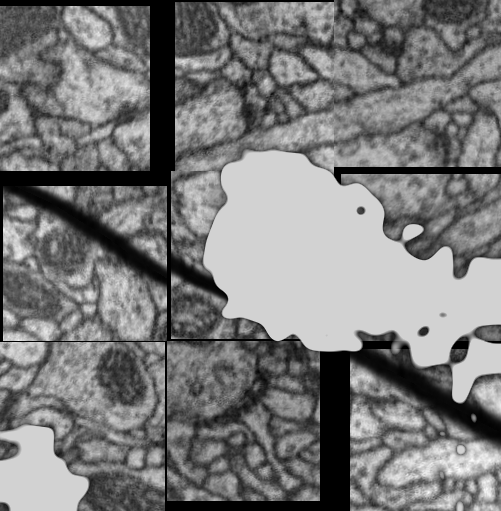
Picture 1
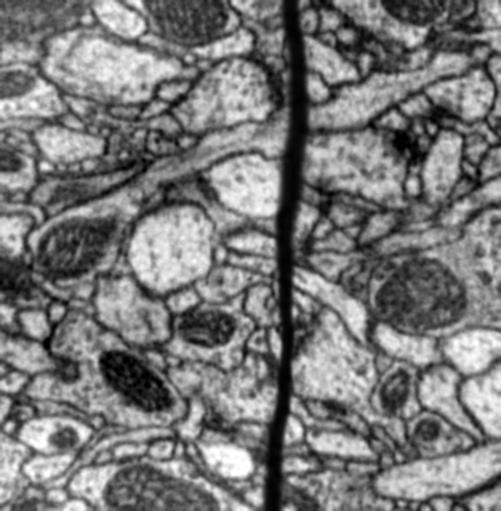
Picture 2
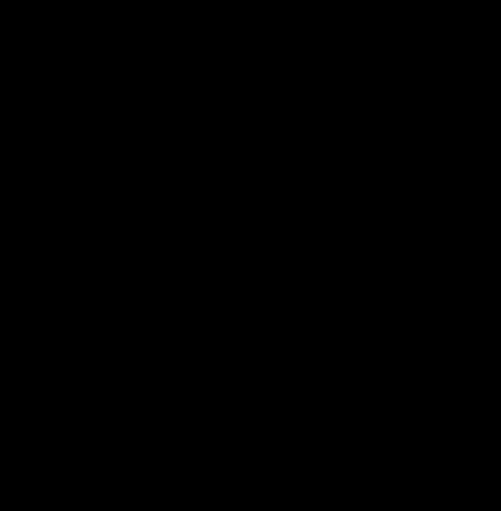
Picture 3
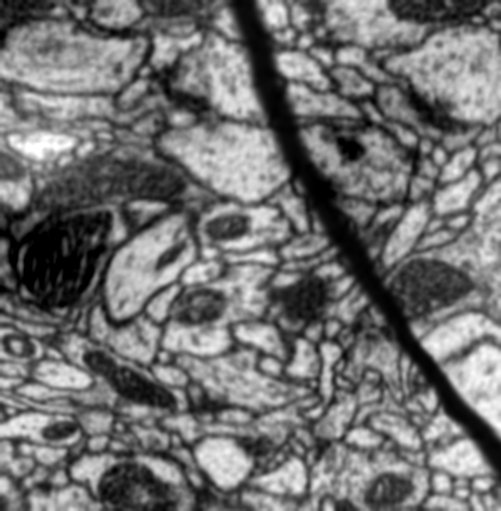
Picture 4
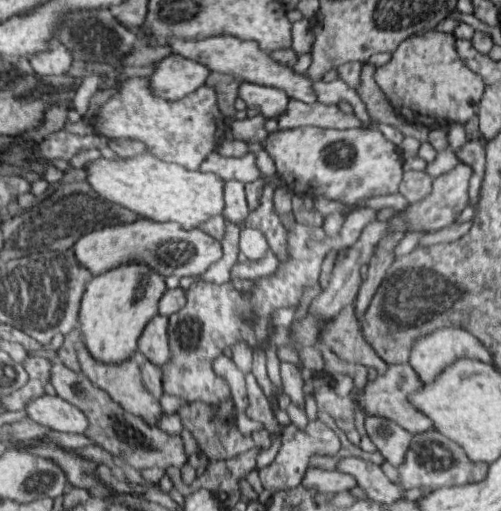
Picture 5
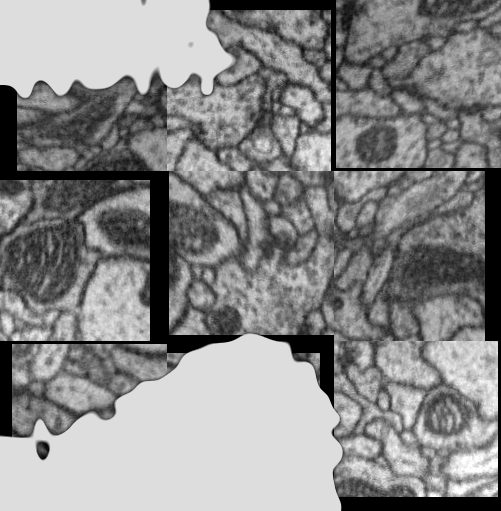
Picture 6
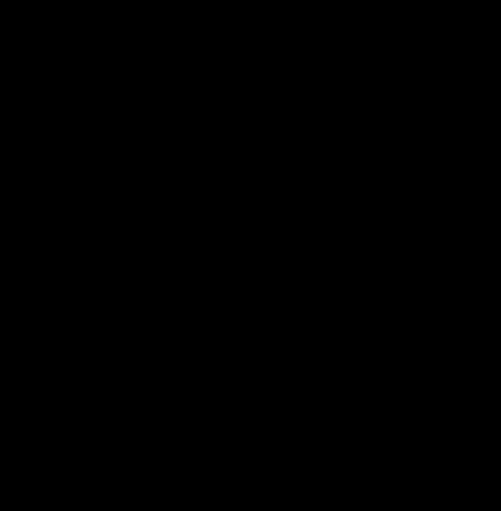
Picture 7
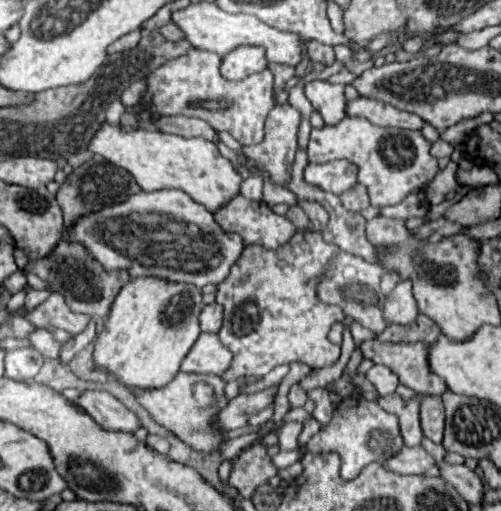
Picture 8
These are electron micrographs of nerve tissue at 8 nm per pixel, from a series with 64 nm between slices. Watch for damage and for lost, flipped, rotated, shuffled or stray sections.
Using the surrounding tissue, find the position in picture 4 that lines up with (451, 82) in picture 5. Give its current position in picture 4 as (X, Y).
(483, 80)

